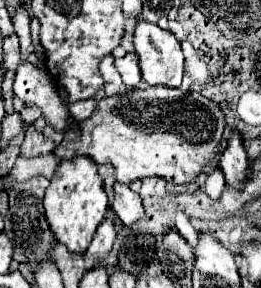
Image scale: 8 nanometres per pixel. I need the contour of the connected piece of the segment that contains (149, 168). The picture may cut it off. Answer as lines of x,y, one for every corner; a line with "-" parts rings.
149,86
145,90
121,92
111,98
103,98
95,108
93,116
79,122
81,132
67,132
63,142
55,148
57,158
71,160
75,156
89,156
95,164
111,164
115,168
117,182
131,184
147,176
159,176
173,184
191,184
219,154
219,146
225,130
225,114
213,100
199,92
183,92
179,88

